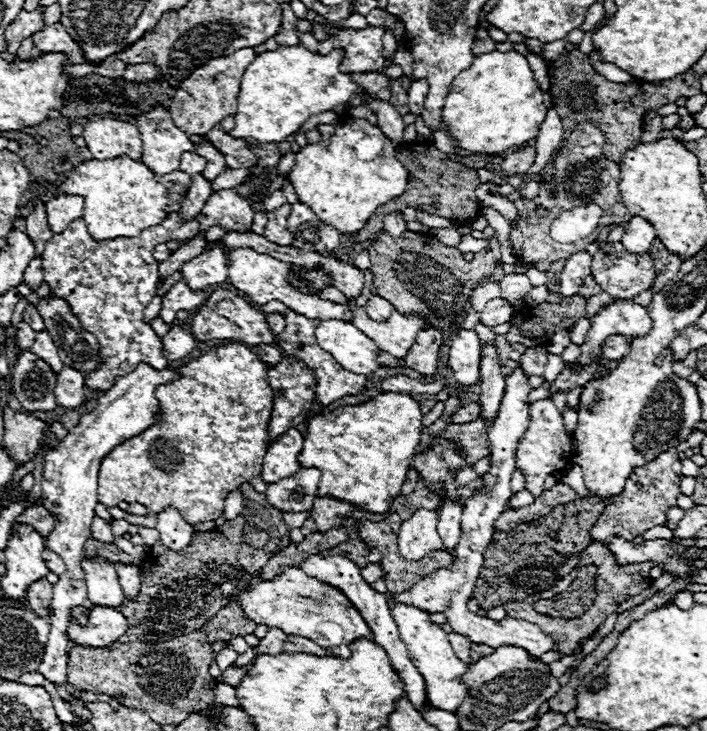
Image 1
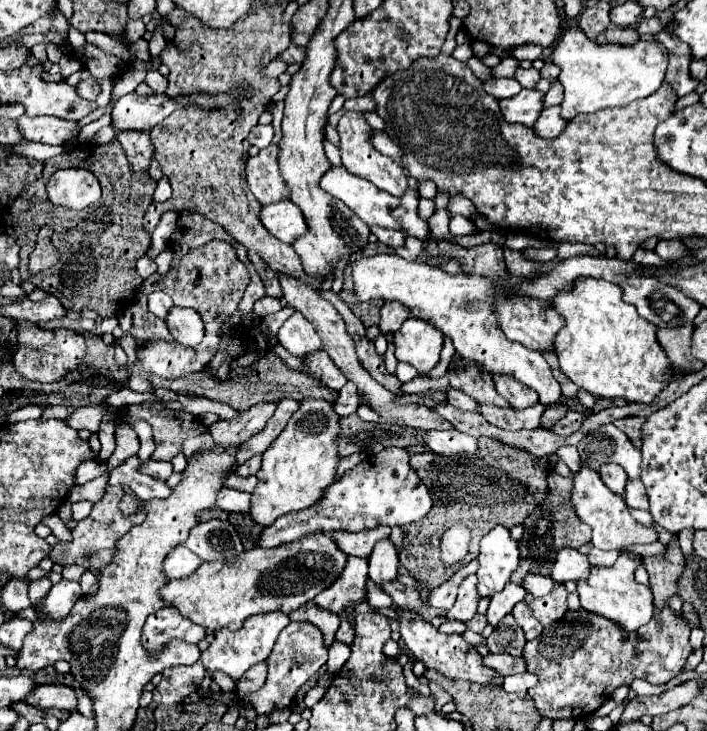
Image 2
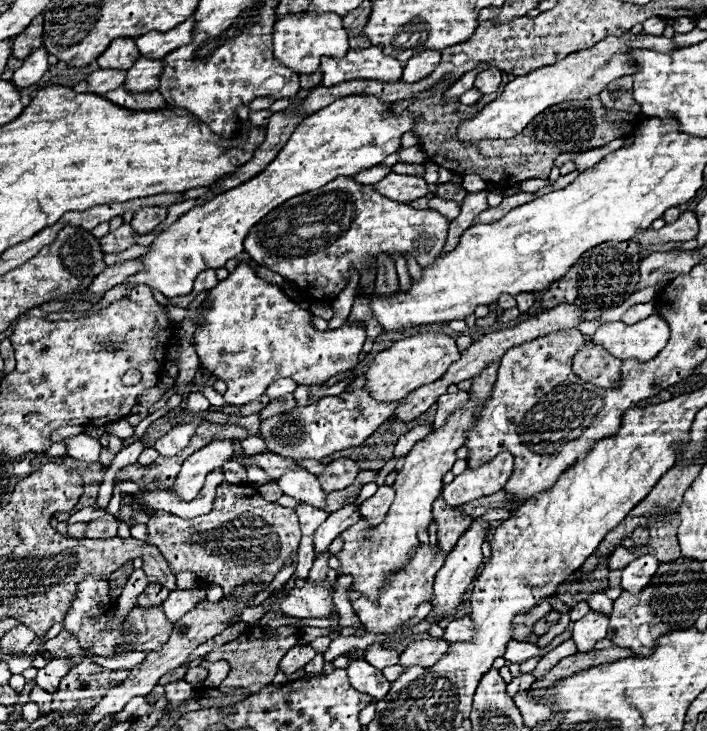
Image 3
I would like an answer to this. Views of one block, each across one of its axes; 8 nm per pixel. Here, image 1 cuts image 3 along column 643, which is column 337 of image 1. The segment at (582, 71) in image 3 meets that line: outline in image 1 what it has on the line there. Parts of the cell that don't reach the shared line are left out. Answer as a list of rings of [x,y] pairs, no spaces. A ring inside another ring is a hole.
[[[368,26],[364,30],[346,28],[320,42],[318,54],[328,54],[330,50],[342,48],[346,52],[346,60],[342,62],[342,72],[364,74],[364,72],[380,72],[386,66],[384,48],[382,48],[384,28]]]

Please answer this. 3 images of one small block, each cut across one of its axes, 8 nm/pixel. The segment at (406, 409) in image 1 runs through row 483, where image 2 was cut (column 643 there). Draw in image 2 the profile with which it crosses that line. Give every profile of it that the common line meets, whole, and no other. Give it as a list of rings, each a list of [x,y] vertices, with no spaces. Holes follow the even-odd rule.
[[[578,278],[574,290],[558,294],[550,302],[564,318],[566,326],[556,336],[556,356],[560,370],[582,390],[596,398],[624,398],[628,402],[650,404],[674,378],[674,366],[656,338],[656,326],[636,314],[632,304],[622,300],[622,288],[602,278]]]

